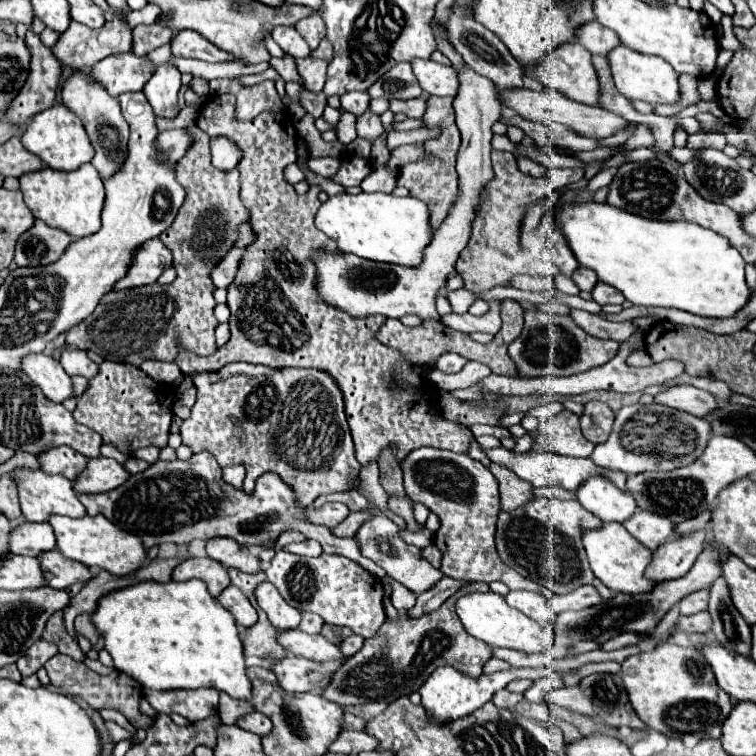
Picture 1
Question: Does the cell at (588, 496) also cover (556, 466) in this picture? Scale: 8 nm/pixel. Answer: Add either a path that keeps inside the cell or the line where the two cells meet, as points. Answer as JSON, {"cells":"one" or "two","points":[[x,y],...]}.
{"cells":"two","points":[[576,492],[585,484],[585,481],[594,476],[606,477],[606,480],[611,481],[622,492],[628,492]]}

